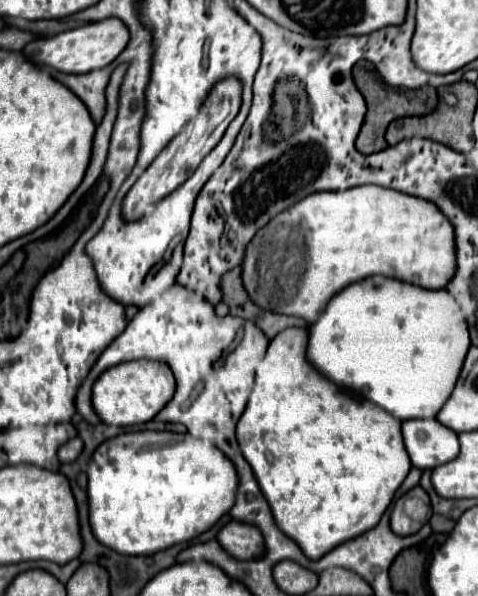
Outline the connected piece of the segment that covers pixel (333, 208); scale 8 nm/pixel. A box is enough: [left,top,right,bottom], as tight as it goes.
[285,186,455,324]

